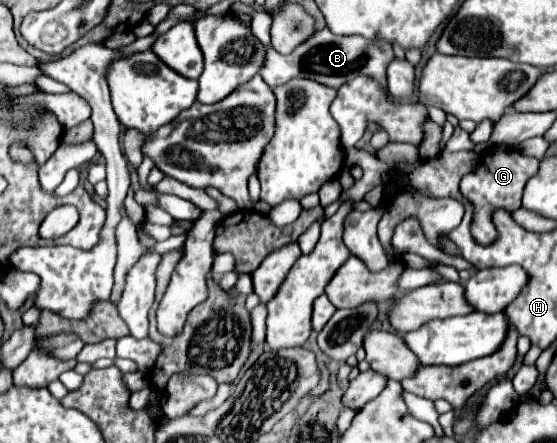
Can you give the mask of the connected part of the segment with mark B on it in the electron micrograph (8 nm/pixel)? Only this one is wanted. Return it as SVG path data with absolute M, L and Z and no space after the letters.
M322 28L320 32L316 32L316 36L312 36L312 40L300 44L300 48L296 48L292 54L282 56L272 48L268 48L268 64L264 64L260 74L270 88L280 86L294 76L312 78L330 88L340 88L344 82L356 76L368 76L376 80L380 88L388 88L386 68L392 60L394 60L394 52L390 44L376 44L376 40L364 40L362 36L336 36L328 28Z

